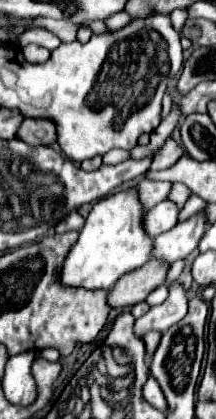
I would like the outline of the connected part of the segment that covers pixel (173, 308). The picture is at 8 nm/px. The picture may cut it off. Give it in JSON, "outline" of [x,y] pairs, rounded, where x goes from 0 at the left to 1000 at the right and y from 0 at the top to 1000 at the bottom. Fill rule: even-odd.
{"outline":[[[801,678],[782,687],[782,711],[745,730],[699,735],[671,754],[625,764],[625,792],[644,807],[662,807],[699,788],[755,797],[764,788],[782,788],[782,778],[856,759],[856,749],[866,749],[856,692],[838,687],[838,678]]]}

